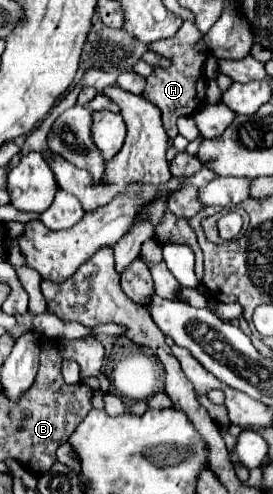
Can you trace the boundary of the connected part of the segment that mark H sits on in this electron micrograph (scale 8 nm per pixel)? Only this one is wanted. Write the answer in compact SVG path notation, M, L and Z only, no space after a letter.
M185 21L181 25L181 29L177 31L175 37L171 39L163 39L163 41L157 41L157 43L151 43L149 45L149 51L157 53L159 57L165 57L171 61L171 65L167 69L163 67L153 67L153 73L149 77L145 77L147 81L147 87L143 91L143 97L147 101L151 101L153 105L157 105L163 113L163 127L167 131L167 135L171 139L175 139L177 135L177 125L175 121L181 117L181 115L191 115L197 105L199 105L199 93L197 91L203 91L203 99L205 99L205 75L203 75L203 63L205 59L209 57L207 55L207 45L203 41L203 33L191 25L191 21Z

